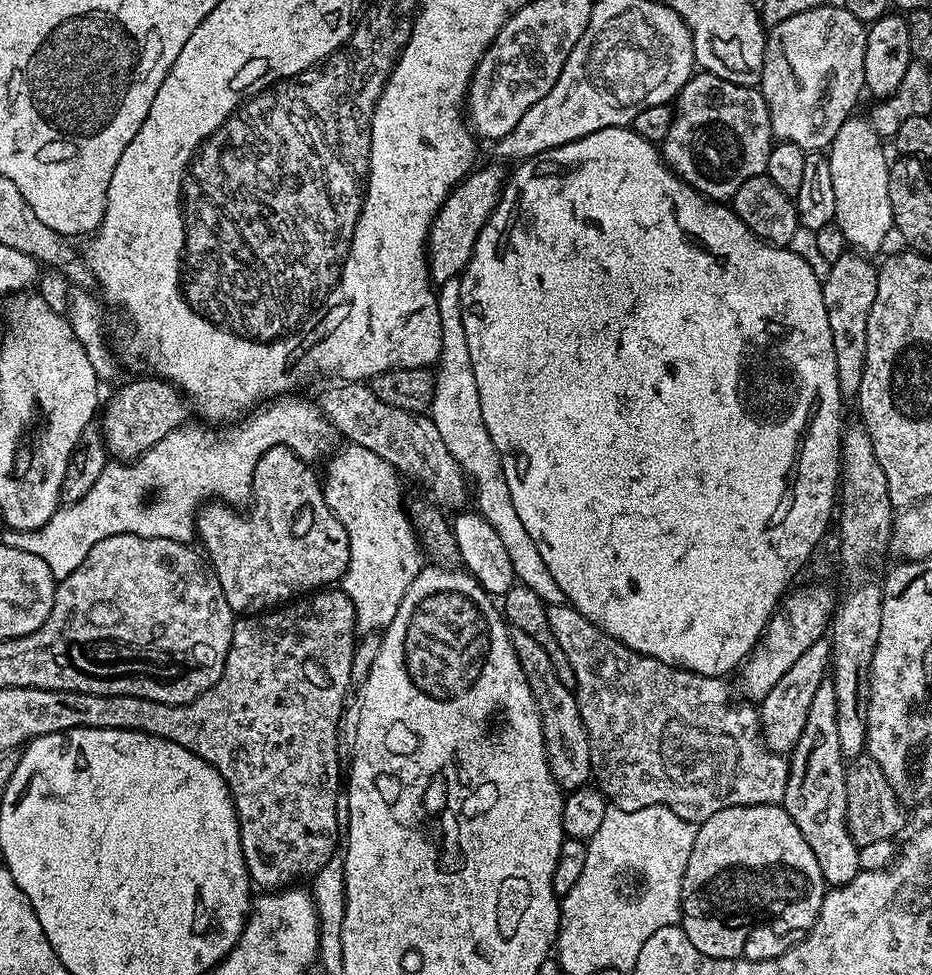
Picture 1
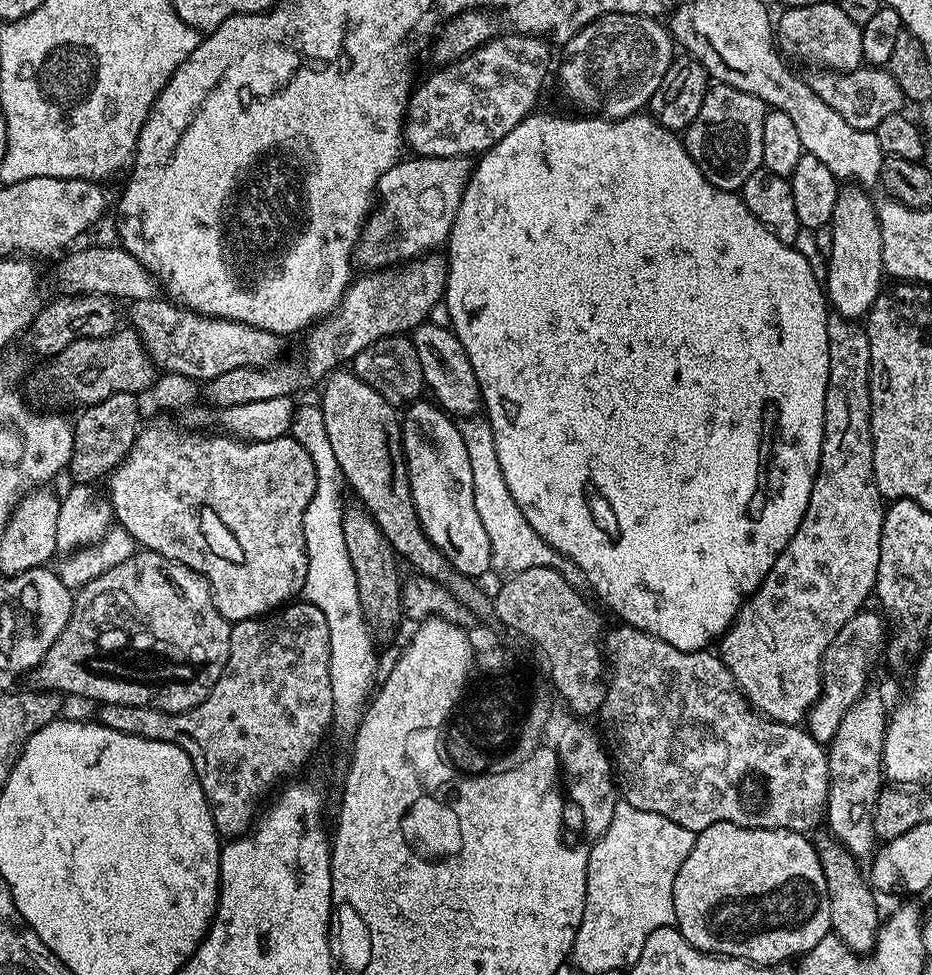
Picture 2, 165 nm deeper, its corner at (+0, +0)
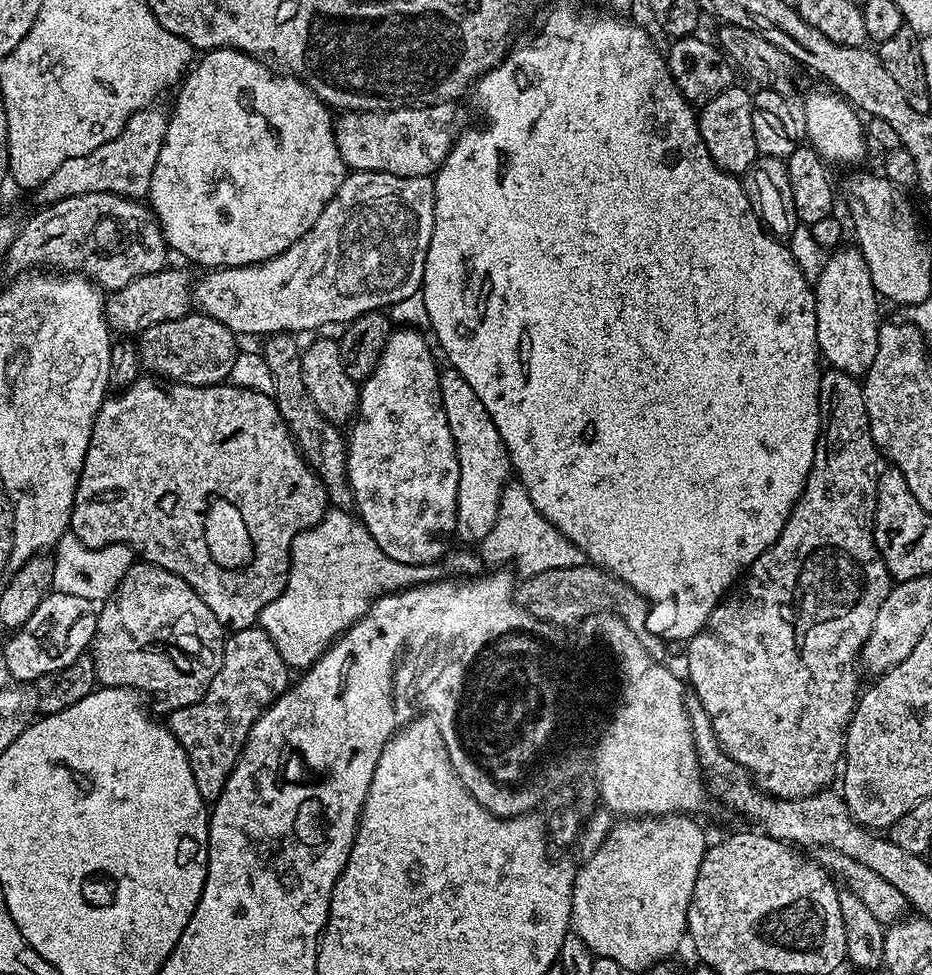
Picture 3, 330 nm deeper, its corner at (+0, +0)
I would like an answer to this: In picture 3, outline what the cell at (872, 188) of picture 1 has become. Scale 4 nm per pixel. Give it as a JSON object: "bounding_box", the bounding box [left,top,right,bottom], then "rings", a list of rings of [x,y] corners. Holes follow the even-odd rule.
{"bounding_box":[814,246,882,378],"rings":[[[855,246],[841,247],[833,251],[825,259],[822,274],[814,282],[816,294],[816,337],[820,347],[820,355],[828,360],[833,369],[845,372],[857,378],[863,377],[874,362],[874,354],[878,354],[878,334],[882,317],[876,313],[878,297],[874,290],[874,282],[870,282],[870,270],[866,266],[866,258],[862,258],[859,248]]]}

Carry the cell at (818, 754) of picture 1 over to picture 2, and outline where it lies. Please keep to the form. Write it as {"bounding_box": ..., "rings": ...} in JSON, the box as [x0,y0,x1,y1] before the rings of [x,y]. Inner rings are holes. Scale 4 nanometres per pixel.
{"bounding_box":[815,834,882,954],"rings":[[[824,834],[821,840],[815,841],[816,853],[822,862],[822,874],[826,874],[826,890],[830,894],[830,918],[832,919],[832,932],[839,937],[842,943],[857,954],[871,953],[872,947],[876,944],[876,933],[880,930],[882,915],[876,909],[877,893],[871,883],[860,873],[861,865],[840,843],[832,839],[831,835]]]}

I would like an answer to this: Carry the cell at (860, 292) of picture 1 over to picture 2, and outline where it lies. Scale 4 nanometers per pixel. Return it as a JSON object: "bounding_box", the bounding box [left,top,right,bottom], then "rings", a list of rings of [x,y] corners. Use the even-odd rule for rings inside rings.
{"bounding_box":[718,314,886,725],"rings":[[[835,314],[828,317],[828,345],[830,346],[830,374],[828,375],[828,393],[826,394],[826,406],[824,407],[824,441],[822,442],[822,454],[820,455],[820,468],[816,471],[816,481],[810,494],[810,502],[806,506],[806,514],[786,550],[778,554],[770,574],[758,586],[758,590],[753,592],[744,605],[740,607],[739,614],[732,622],[732,627],[720,637],[718,641],[718,655],[720,661],[730,670],[732,679],[736,681],[740,691],[744,693],[748,703],[760,713],[761,716],[769,720],[777,720],[779,724],[799,725],[808,715],[809,708],[816,703],[822,691],[822,665],[824,655],[834,642],[838,630],[850,622],[856,613],[865,607],[864,604],[873,595],[876,587],[876,575],[878,574],[878,558],[880,557],[880,539],[882,538],[882,526],[884,525],[884,514],[886,511],[885,501],[882,499],[874,470],[872,469],[872,419],[870,418],[870,342],[865,325],[860,322],[845,320],[842,316]]]}

